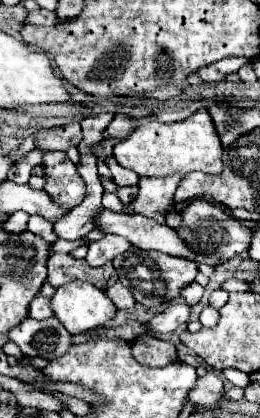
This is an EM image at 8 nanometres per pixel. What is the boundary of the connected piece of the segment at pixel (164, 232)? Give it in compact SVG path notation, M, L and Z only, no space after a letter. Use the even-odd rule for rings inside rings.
M102 210L98 214L98 228L126 238L140 250L156 250L208 266L218 266L226 262L216 260L216 256L196 256L196 252L192 252L192 248L188 248L188 244L180 240L174 228L166 224L156 224L154 220L140 214L114 214L110 210Z

